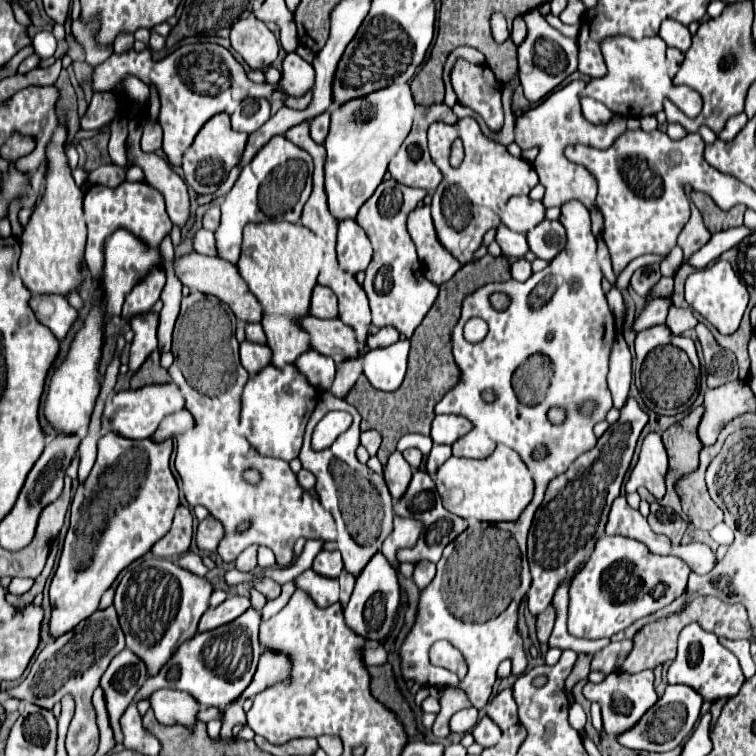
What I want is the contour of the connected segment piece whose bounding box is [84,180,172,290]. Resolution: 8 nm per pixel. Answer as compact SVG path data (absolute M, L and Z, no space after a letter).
M124 180L120 186L116 188L108 188L108 186L102 186L102 184L92 184L88 190L86 190L86 196L84 196L84 220L88 224L88 244L86 244L86 264L88 264L88 272L90 272L90 278L92 278L92 284L100 290L102 288L102 270L104 270L104 242L106 238L118 230L118 228L124 228L128 232L132 232L136 238L140 238L146 246L150 248L158 248L160 242L170 236L172 232L172 222L168 218L168 212L166 212L166 202L164 202L164 196L150 184L146 182L128 182Z

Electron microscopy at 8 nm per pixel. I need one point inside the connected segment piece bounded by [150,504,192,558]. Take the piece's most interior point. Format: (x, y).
(176, 542)

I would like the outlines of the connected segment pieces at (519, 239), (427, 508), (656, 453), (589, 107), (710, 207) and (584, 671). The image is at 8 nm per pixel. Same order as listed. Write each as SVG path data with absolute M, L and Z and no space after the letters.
M504 224L498 226L496 242L500 244L502 254L508 256L508 258L524 258L524 256L530 252L528 242L526 242L526 236L524 236L524 234L512 232L512 230L506 228Z
M416 470L414 476L412 476L412 482L408 486L408 492L406 492L406 498L402 498L396 506L394 506L396 514L402 514L402 516L410 516L410 518L418 518L424 522L426 530L422 534L422 538L418 540L418 544L414 548L406 548L406 550L400 550L398 552L398 560L400 562L422 562L422 560L430 560L430 562L438 562L440 556L442 556L442 550L456 538L460 536L466 528L468 528L468 522L464 518L458 518L454 516L452 512L448 512L444 506L442 506L442 500L436 492L436 482L434 478L426 472L426 470Z
M648 434L644 438L638 464L634 466L624 488L628 494L632 494L640 486L646 486L658 500L662 500L662 496L666 494L666 484L664 484L666 470L668 470L668 458L662 440L658 434Z
M582 98L582 114L592 124L608 124L610 118L614 116L602 102L596 102L590 98Z
M692 192L690 198L696 204L696 208L700 210L706 228L734 228L734 226L742 226L742 214L744 214L744 206L742 204L738 204L732 210L724 212L706 194Z
M580 654L580 656L578 656L578 662L574 664L572 676L566 680L566 690L568 690L568 694L572 692L572 688L576 686L576 682L588 678L588 674L590 674L590 662L592 662L592 654Z

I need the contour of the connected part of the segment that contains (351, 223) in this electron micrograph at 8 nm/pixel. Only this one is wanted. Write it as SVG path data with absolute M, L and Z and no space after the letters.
M342 220L338 228L338 262L340 266L356 276L358 272L364 272L372 258L372 248L368 236L358 228L356 220Z

